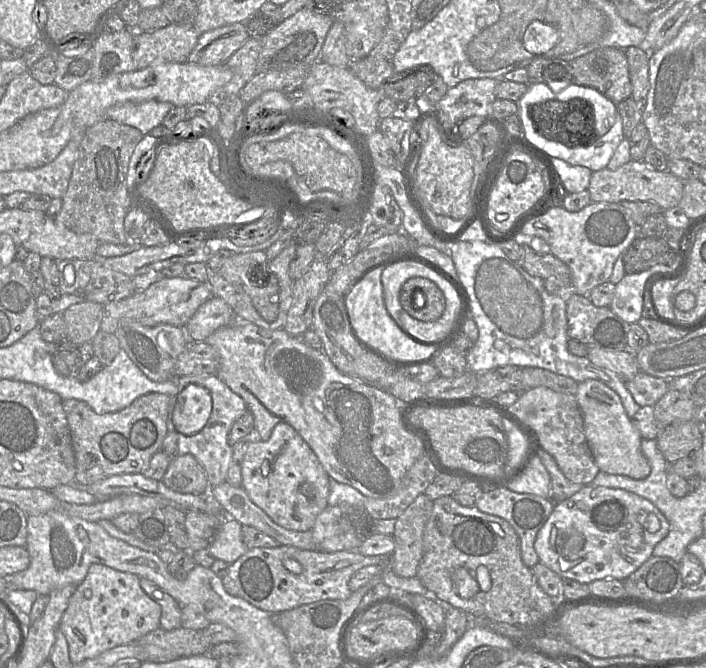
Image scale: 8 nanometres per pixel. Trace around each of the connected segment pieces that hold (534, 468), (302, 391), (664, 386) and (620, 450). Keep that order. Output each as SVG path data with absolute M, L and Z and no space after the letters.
M538 455L529 463L521 476L509 482L507 489L519 494L534 494L550 499L550 475Z
M237 320L232 325L217 329L205 341L213 346L219 354L220 364L217 371L218 378L245 401L247 409L254 417L254 429L257 430L262 441L267 441L270 438L273 428L278 423L284 422L289 424L315 453L329 478L357 489L365 497L380 499L394 494L407 471L423 454L423 438L414 432L406 421L407 409L410 403L394 397L384 389L368 385L340 372L323 350L310 347L301 337L292 336L284 329L267 330L253 323Z
M639 371L637 375L631 380L625 383L628 391L631 393L635 402L640 406L654 406L668 391L669 381L656 378L648 375L642 371Z
M588 379L578 384L576 399L583 416L586 440L601 472L645 479L651 466L641 450L641 435L625 412L619 395L605 383Z

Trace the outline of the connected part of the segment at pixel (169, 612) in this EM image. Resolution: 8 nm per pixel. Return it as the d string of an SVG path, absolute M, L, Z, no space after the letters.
M140 578L140 586L161 607L161 629L172 631L182 627L181 606L171 595L145 578Z

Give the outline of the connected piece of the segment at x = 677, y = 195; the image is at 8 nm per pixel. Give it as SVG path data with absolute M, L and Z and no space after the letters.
M630 160L611 170L605 167L592 171L588 192L591 202L654 201L662 210L677 207L683 195L684 181L669 171L658 171L643 160Z

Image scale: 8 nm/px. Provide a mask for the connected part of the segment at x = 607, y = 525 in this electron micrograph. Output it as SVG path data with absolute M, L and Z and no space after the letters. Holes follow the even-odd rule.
M585 485L570 498L554 503L554 509L544 526L539 530L534 549L539 562L559 575L581 584L590 584L595 580L614 578L623 581L636 571L652 555L657 543L669 532L669 523L661 511L649 500L623 489ZM653 513L660 520L660 528L649 532L644 527L645 517Z

